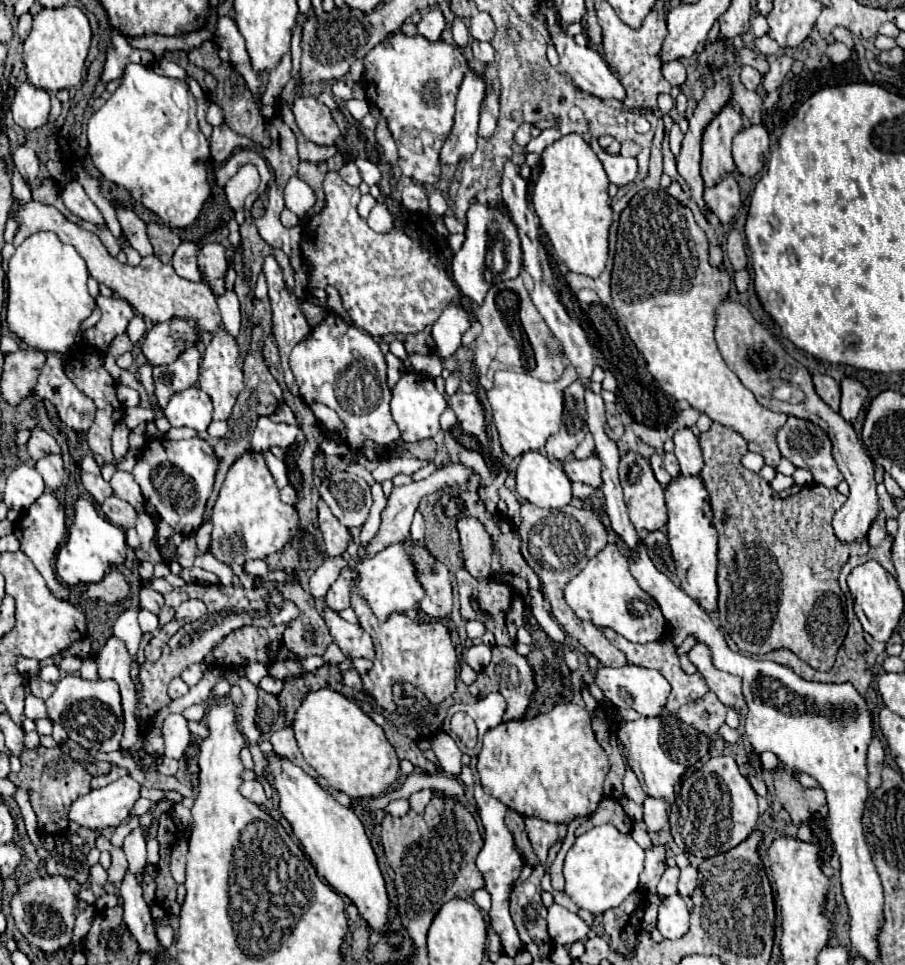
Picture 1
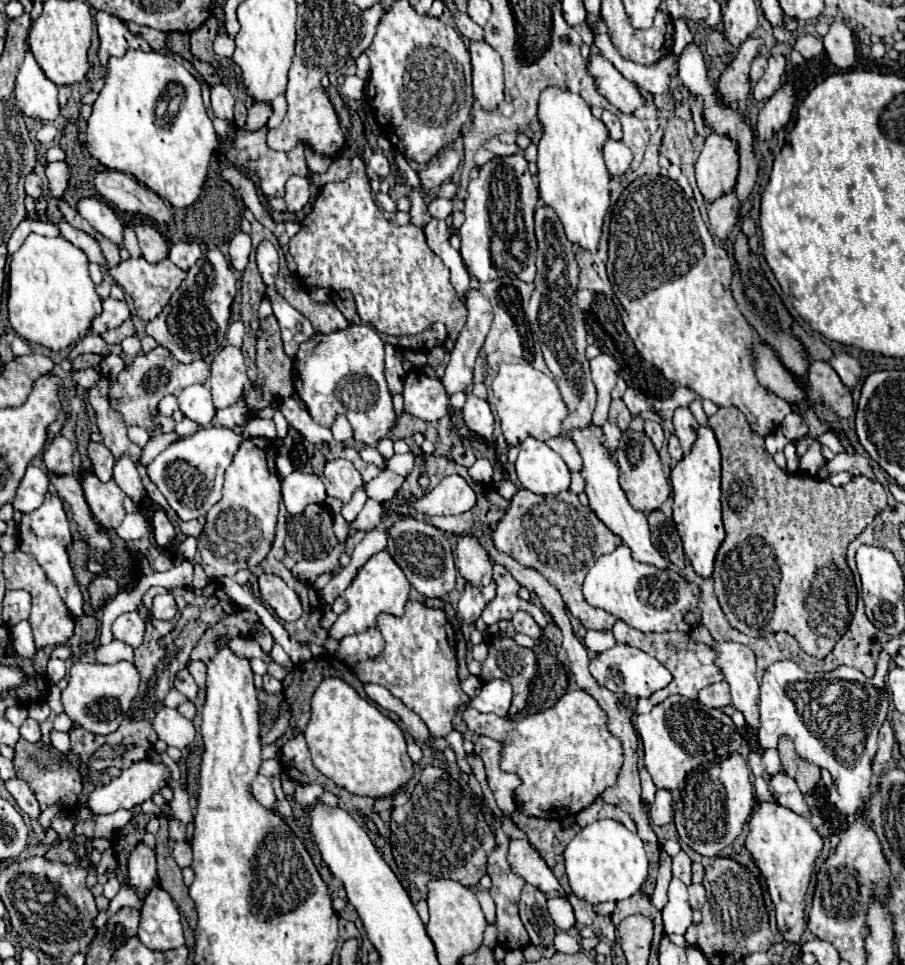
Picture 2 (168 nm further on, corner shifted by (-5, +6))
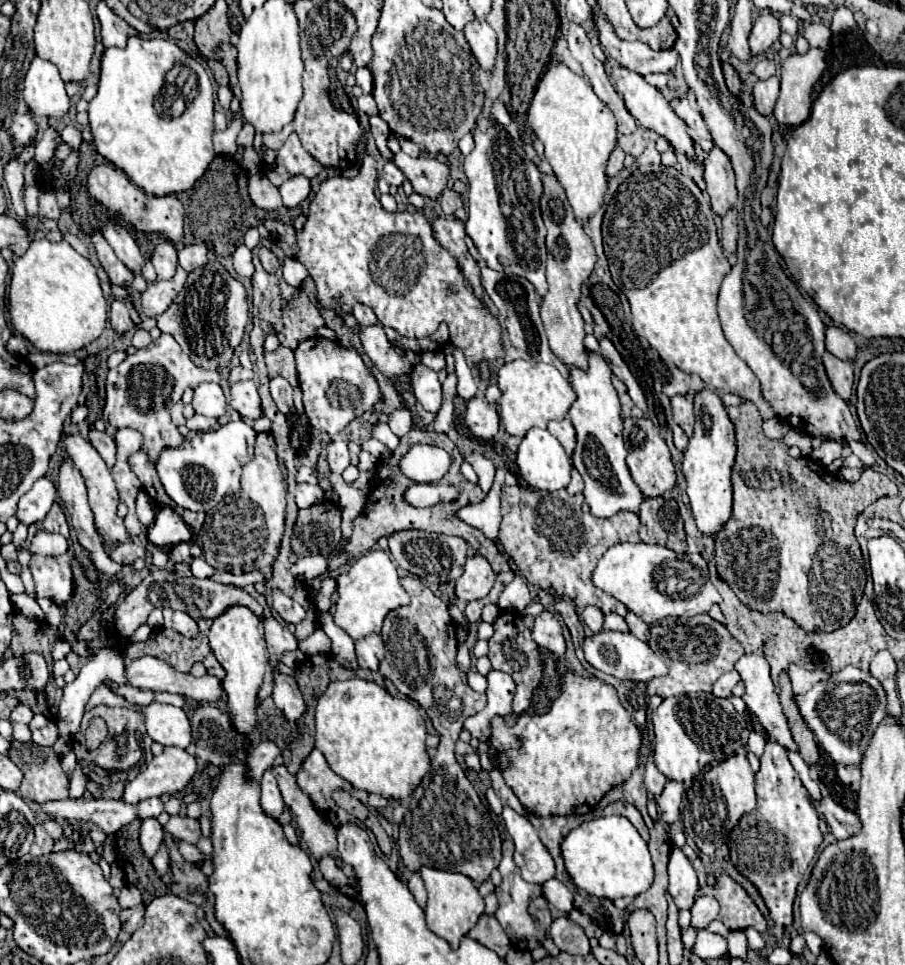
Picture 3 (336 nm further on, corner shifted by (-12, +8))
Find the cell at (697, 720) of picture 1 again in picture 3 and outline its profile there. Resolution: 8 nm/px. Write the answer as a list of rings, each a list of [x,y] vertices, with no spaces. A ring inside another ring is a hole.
[[[735,669],[729,671],[729,673],[725,673],[725,675],[721,675],[721,677],[715,681],[715,685],[713,685],[713,695],[715,695],[715,697],[729,697],[731,691],[733,691],[733,687],[735,687],[739,681],[741,681],[741,677],[739,677],[739,673],[737,673]]]

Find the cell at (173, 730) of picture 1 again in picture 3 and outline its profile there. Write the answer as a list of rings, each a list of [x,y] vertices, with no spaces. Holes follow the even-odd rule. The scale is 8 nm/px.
[[[163,703],[141,707],[145,713],[147,735],[161,745],[175,745],[185,749],[191,743],[191,723],[183,709]]]

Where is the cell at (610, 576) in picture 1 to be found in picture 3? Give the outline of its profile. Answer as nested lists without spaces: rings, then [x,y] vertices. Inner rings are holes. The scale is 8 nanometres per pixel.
[[[619,543],[609,547],[593,571],[593,585],[621,601],[645,623],[655,623],[665,617],[695,617],[707,613],[721,597],[709,581],[707,563],[699,555],[693,561],[687,555],[673,553],[661,545]]]

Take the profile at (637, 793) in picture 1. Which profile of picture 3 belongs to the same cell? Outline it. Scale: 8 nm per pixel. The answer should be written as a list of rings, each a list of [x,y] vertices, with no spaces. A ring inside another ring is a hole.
[[[647,763],[645,765],[645,787],[655,795],[659,797],[661,795],[661,789],[665,787],[667,783],[667,777],[657,769],[655,763]]]

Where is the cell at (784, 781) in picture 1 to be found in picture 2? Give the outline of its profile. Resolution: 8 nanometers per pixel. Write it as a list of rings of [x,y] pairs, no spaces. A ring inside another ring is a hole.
[[[780,739],[778,751],[784,765],[784,773],[796,779],[802,793],[812,793],[820,781],[820,769],[814,767],[812,763],[806,763],[804,759],[798,759],[798,753],[794,751],[790,739]]]

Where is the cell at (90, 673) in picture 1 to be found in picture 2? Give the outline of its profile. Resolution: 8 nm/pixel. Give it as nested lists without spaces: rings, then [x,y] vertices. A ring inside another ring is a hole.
[[[112,641],[100,649],[96,649],[96,661],[98,663],[118,663],[118,661],[132,661],[134,659],[134,649],[128,645],[128,643],[122,643],[122,641]]]

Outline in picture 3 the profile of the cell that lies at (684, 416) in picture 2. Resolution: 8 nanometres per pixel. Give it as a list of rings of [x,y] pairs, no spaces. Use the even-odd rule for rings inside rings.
[[[677,395],[671,399],[671,407],[673,407],[673,417],[675,423],[687,433],[687,437],[693,437],[693,425],[695,425],[695,415],[693,415],[693,403],[691,399]]]

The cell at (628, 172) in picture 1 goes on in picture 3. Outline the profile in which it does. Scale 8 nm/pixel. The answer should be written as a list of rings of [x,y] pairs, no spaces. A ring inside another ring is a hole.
[[[617,147],[617,149],[611,153],[609,163],[607,163],[607,175],[609,175],[609,177],[617,175],[617,173],[623,169],[623,159],[625,159],[625,151]]]

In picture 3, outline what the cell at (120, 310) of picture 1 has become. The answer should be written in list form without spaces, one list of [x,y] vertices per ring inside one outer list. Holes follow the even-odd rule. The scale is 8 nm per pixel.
[[[113,301],[111,303],[109,321],[111,321],[111,327],[115,329],[115,333],[119,333],[119,335],[123,335],[123,333],[133,329],[133,321],[129,317],[129,309],[125,307],[123,301]]]

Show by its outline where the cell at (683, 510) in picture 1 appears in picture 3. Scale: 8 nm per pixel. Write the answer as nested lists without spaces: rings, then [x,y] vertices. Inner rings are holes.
[[[701,391],[695,395],[695,421],[697,421],[695,433],[689,439],[689,445],[685,449],[681,471],[687,481],[687,495],[691,501],[691,511],[699,533],[715,537],[731,517],[731,467],[735,461],[735,433],[733,433],[733,423],[729,421],[717,391]]]

